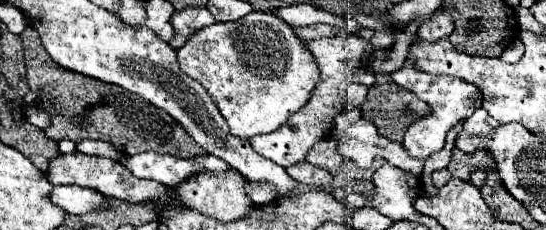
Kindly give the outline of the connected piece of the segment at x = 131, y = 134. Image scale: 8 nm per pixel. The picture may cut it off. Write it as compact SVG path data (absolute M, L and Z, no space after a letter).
M31 26L23 30L21 42L25 48L29 88L41 90L35 104L51 116L51 126L45 130L49 138L61 140L67 136L75 144L83 138L105 140L125 156L135 156L139 152L159 152L175 158L195 158L207 154L207 150L203 150L175 118L155 108L147 100L123 90L121 86L111 86L57 66L45 52L37 30Z

